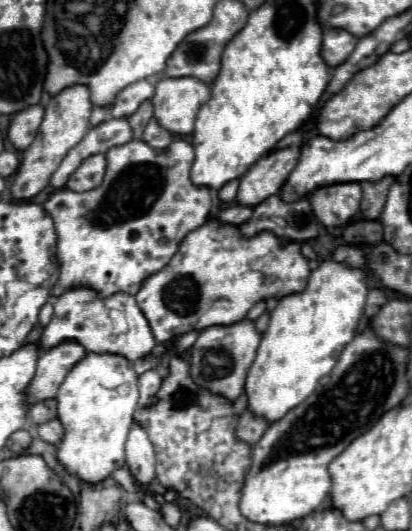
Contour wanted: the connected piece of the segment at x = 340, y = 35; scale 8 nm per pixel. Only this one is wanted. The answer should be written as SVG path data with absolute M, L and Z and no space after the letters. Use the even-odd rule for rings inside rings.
M331 28L325 30L323 34L323 58L325 62L335 68L339 64L343 64L343 60L347 60L347 56L353 52L355 44L359 42L357 36L349 34L347 30L339 30L339 28Z

